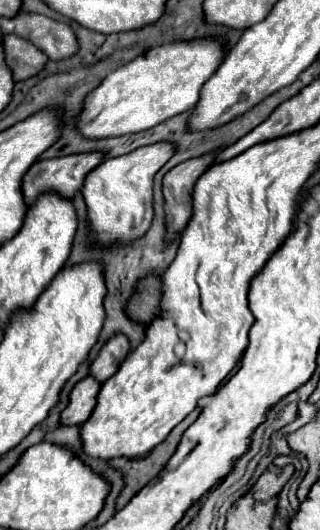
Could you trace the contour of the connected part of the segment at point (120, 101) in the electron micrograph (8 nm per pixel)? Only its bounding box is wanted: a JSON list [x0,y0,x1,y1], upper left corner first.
[76,38,224,140]

